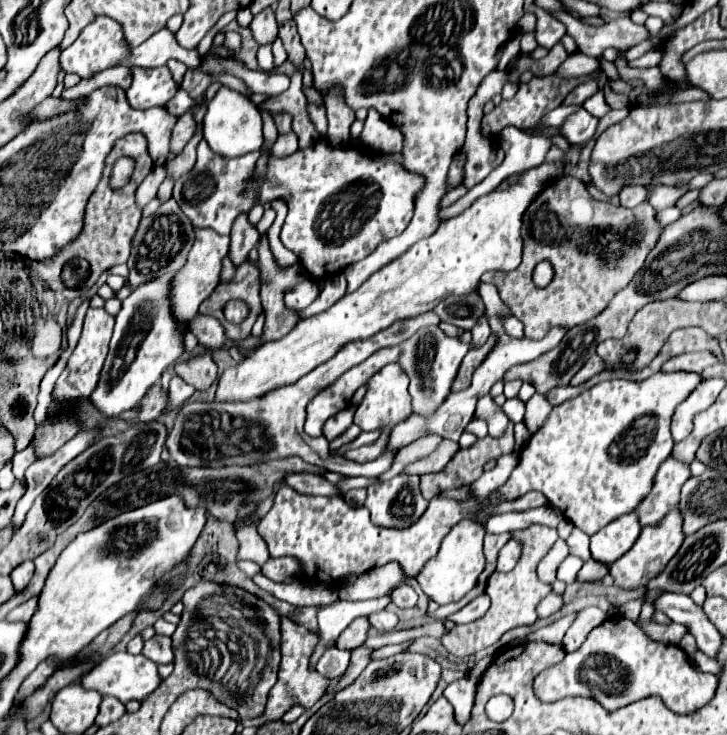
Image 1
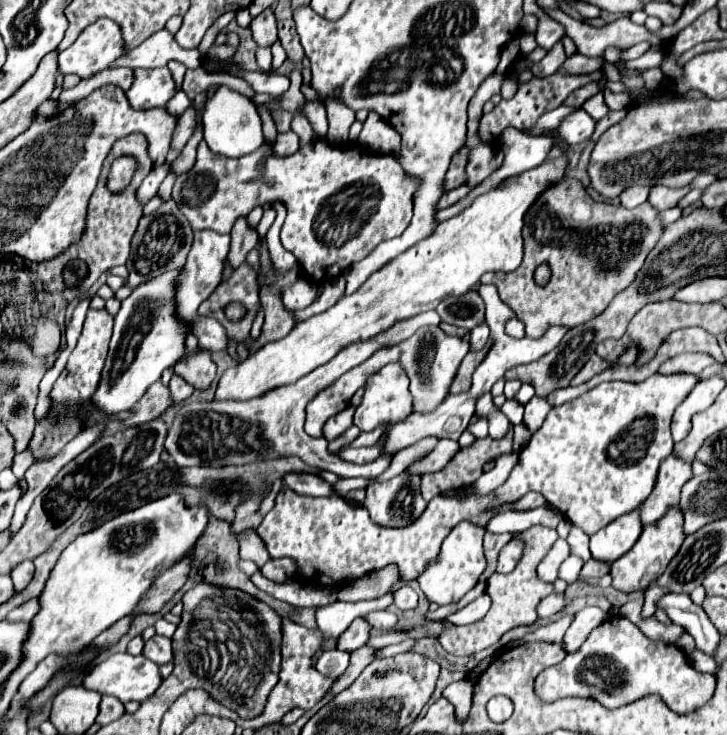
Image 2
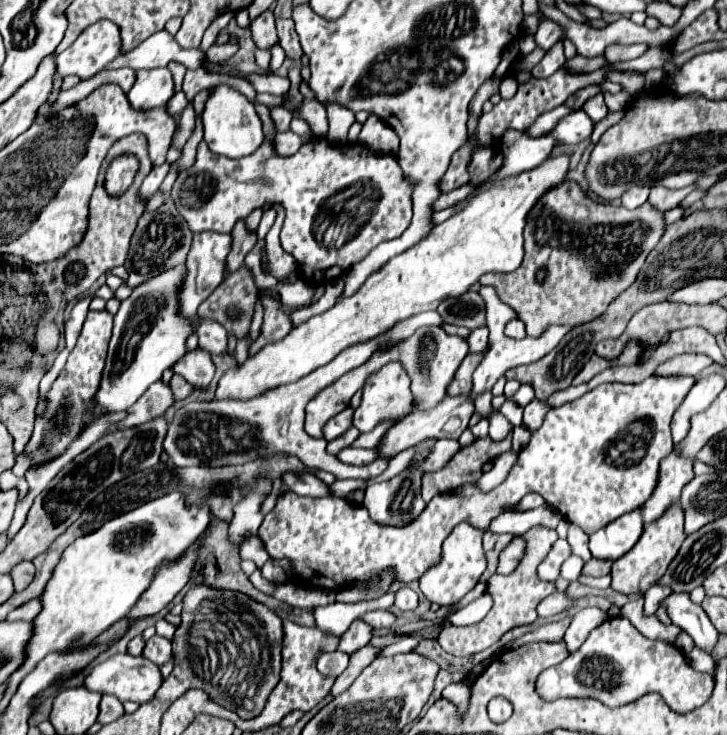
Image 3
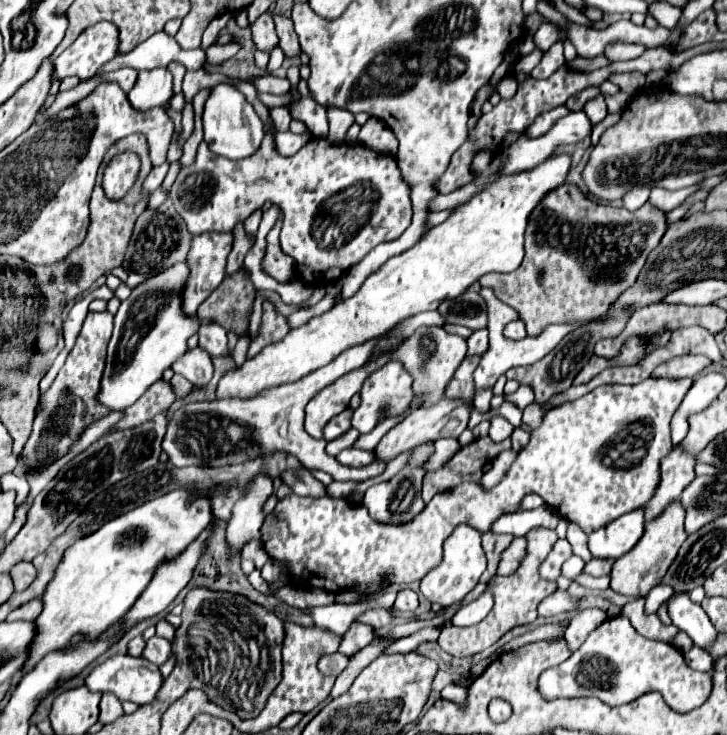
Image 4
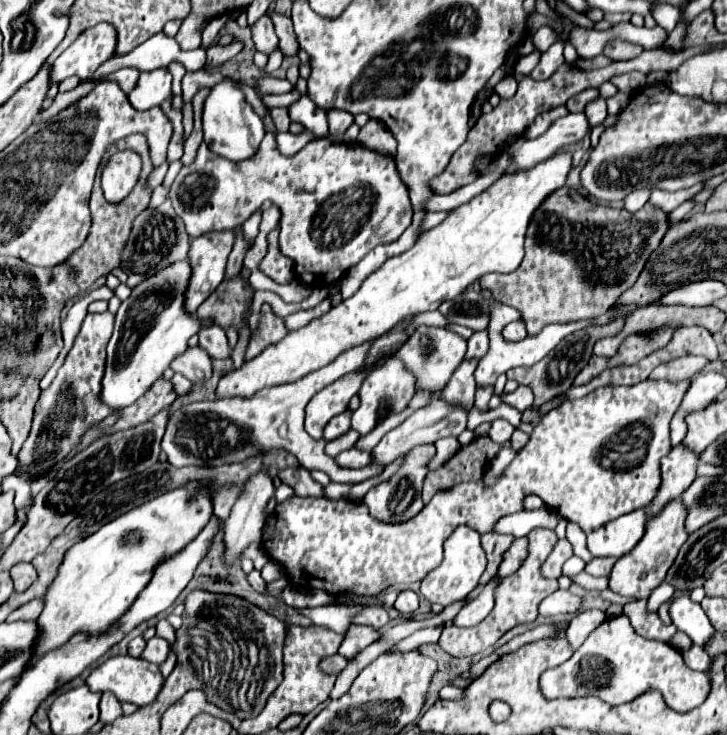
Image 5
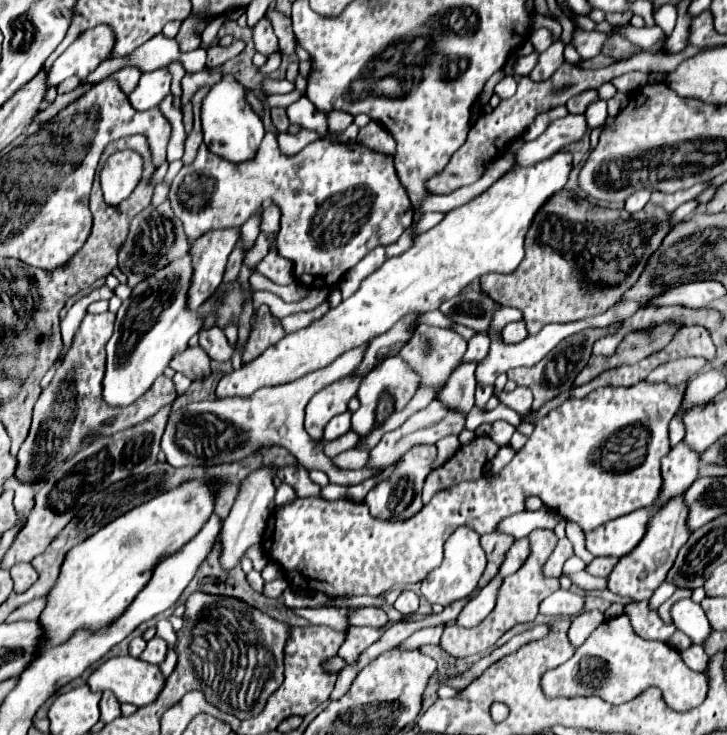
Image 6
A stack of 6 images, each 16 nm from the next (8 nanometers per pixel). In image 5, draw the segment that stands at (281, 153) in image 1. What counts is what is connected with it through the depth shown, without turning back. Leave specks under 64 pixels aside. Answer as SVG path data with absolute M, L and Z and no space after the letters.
M304 130L300 134L290 134L290 132L284 132L284 134L276 134L276 142L278 142L278 150L284 154L284 156L292 156L296 152L300 152L308 142L316 140L318 136L310 130Z

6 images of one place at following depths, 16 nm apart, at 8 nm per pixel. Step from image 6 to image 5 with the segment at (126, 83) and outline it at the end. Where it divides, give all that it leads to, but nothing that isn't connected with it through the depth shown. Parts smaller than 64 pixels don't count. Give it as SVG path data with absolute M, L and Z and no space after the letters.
M122 68L122 70L118 70L118 72L108 74L106 78L108 78L108 80L116 80L116 82L120 84L120 88L128 94L128 92L136 86L138 76L140 76L140 70L136 70L136 68Z

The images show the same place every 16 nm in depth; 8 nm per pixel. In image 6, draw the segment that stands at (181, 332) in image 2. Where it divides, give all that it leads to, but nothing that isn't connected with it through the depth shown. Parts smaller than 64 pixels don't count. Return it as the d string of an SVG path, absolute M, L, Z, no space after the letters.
M190 254L172 260L132 288L128 300L122 302L114 334L106 344L106 376L104 400L112 406L128 406L144 394L152 382L164 372L176 352L188 348L188 340L200 332L202 318L188 308L188 290L192 284Z

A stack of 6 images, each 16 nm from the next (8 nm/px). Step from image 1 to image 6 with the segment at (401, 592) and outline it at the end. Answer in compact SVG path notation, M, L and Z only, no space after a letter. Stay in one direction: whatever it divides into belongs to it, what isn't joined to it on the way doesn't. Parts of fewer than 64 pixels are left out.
M406 590L396 602L394 602L394 608L400 612L400 614L414 614L418 610L418 596L410 590Z

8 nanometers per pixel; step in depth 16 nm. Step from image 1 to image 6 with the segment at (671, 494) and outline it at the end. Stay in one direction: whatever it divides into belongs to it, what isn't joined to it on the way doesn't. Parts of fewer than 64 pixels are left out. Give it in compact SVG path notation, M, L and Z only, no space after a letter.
M686 442L676 444L664 458L662 458L662 478L664 488L660 492L660 504L652 508L652 512L658 512L664 502L668 502L672 496L682 494L690 488L690 484L698 478L700 468L700 454L692 450Z

